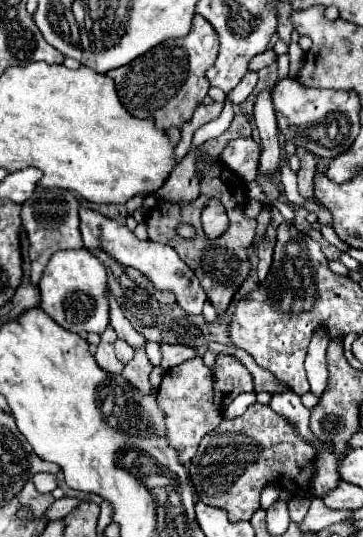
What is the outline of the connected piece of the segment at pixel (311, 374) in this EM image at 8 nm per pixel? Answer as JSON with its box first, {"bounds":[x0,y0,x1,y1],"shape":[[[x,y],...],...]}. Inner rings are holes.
{"bounds":[305,328,329,396],"shape":[[[317,328],[309,350],[307,350],[307,358],[305,358],[305,370],[307,370],[307,378],[311,384],[311,392],[315,396],[321,396],[323,390],[327,388],[327,360],[325,360],[325,350],[329,346],[329,334],[325,328]]]}

